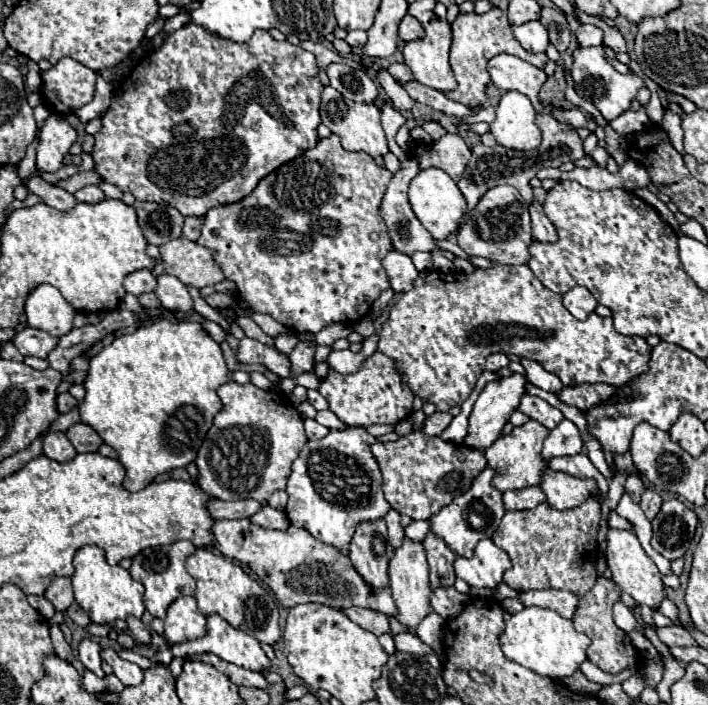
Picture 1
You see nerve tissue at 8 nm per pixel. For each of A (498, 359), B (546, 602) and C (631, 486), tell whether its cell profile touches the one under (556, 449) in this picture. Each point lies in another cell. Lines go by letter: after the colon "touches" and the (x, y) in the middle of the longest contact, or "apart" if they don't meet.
A: apart
B: apart
C: apart

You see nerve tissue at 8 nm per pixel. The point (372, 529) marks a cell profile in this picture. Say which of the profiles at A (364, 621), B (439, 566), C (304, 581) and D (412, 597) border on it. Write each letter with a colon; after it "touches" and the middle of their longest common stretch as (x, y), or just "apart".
A: apart
B: apart
C: touches (363, 578)
D: touches (387, 569)

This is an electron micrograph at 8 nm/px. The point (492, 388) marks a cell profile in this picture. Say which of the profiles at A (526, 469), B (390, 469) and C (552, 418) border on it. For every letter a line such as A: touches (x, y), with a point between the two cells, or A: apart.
A: touches (493, 442)
B: touches (471, 448)
C: touches (519, 401)

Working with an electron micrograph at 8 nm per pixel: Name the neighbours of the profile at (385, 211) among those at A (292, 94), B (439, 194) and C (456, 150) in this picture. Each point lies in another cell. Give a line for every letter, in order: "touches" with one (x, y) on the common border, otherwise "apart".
A: apart
B: touches (414, 213)
C: touches (416, 160)

